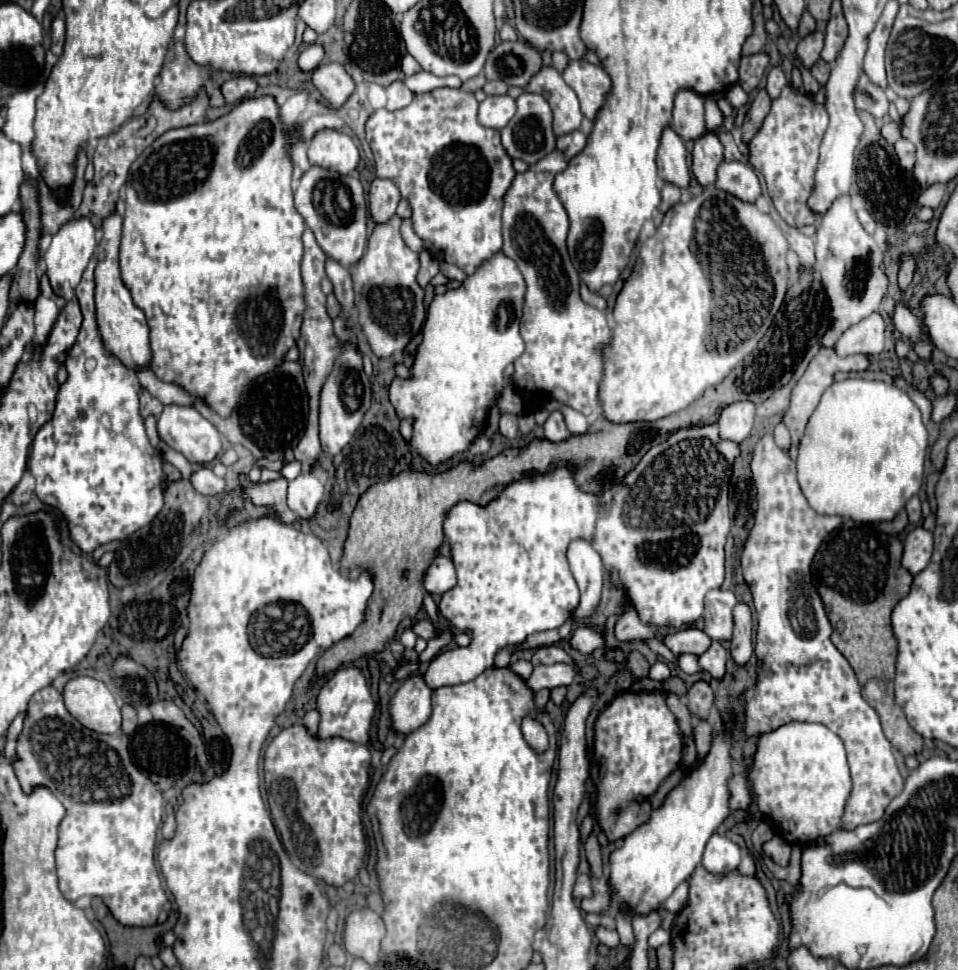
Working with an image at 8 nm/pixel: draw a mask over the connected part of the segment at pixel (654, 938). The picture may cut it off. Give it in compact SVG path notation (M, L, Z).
M663 928L657 929L653 935L648 939L648 944L651 948L657 949L660 945L670 942L670 933L665 931Z

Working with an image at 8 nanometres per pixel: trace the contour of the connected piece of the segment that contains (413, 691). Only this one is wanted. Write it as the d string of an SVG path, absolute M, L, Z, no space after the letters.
M420 675L408 677L408 681L404 681L396 695L390 699L388 711L392 719L392 729L408 735L414 729L422 727L432 713L430 699L432 689L426 687L422 677Z

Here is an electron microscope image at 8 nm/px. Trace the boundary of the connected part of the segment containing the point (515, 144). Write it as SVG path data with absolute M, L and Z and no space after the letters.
M522 93L516 99L516 105L518 105L516 115L500 131L502 145L512 159L522 159L524 163L532 165L556 149L556 137L552 133L552 111L548 101L536 93Z

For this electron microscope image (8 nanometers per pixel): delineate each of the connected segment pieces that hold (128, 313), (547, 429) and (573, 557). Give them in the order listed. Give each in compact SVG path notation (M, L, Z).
M112 211L102 221L102 239L96 249L96 271L94 271L94 299L96 299L96 321L100 335L104 339L106 349L116 355L126 367L138 369L142 365L150 365L150 341L148 341L148 325L144 313L134 305L130 291L124 287L120 279L120 265L118 265L118 251L122 239L122 217Z
M552 411L546 425L544 425L544 435L550 443L558 443L558 441L566 441L566 437L570 437L566 425L564 425L564 417L558 411Z
M586 539L570 541L566 557L570 563L570 571L580 589L580 605L574 611L574 617L584 619L594 613L600 601L600 591L602 591L602 581L604 581L602 559L598 551Z

